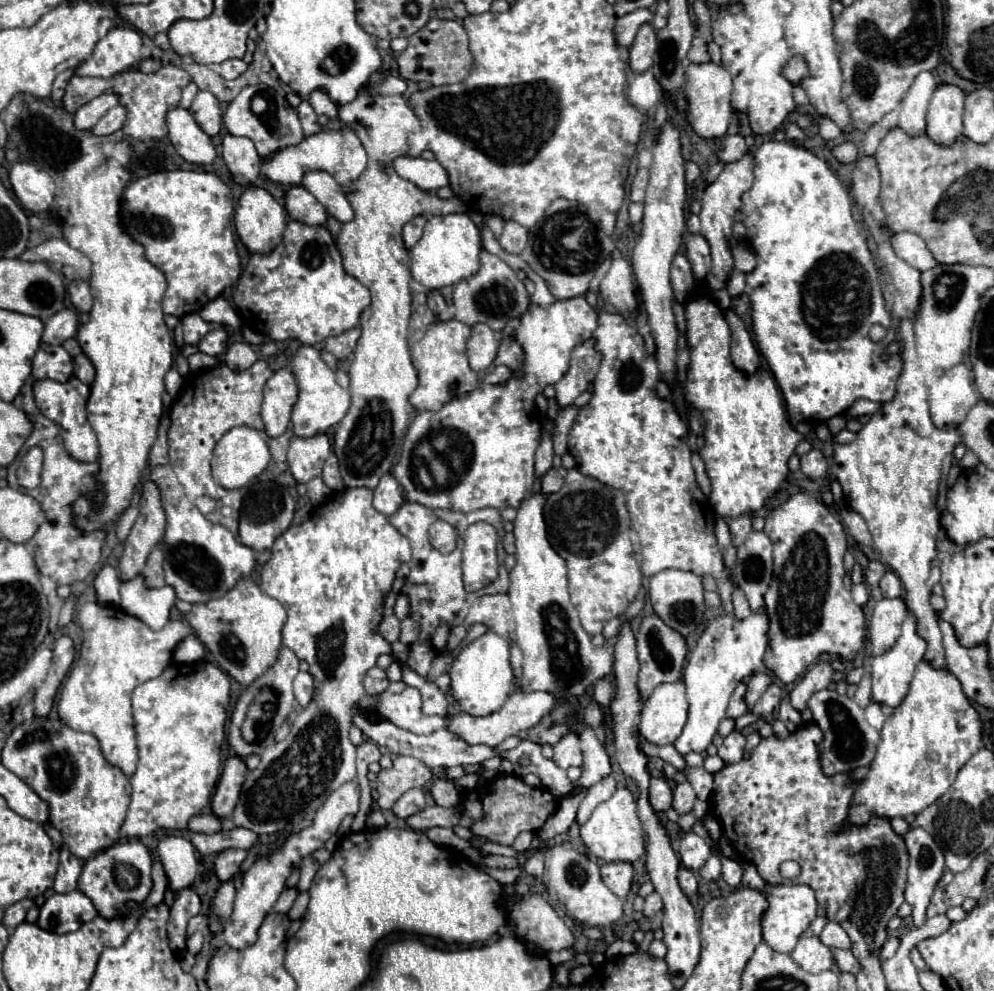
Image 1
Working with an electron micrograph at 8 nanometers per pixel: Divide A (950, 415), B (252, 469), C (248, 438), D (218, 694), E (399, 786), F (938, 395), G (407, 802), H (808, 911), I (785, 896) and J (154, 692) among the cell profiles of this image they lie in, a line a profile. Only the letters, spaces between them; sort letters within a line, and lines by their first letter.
A F
B C
D J
E
G
H I

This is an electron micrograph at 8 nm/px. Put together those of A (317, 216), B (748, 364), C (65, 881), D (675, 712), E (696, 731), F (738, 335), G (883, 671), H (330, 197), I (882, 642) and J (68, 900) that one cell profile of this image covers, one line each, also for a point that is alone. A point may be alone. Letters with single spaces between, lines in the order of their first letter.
A
B F
C
D
E
G
H
I
J

